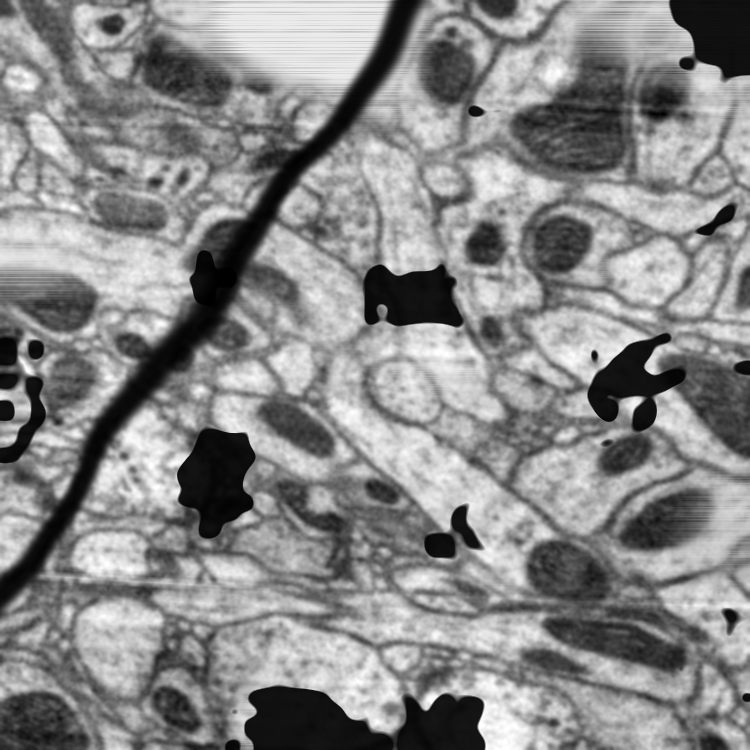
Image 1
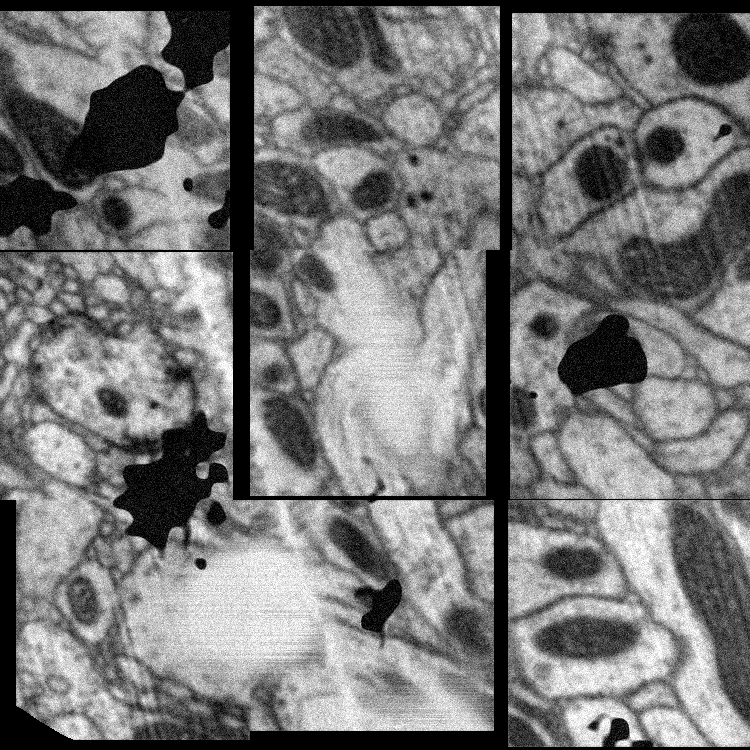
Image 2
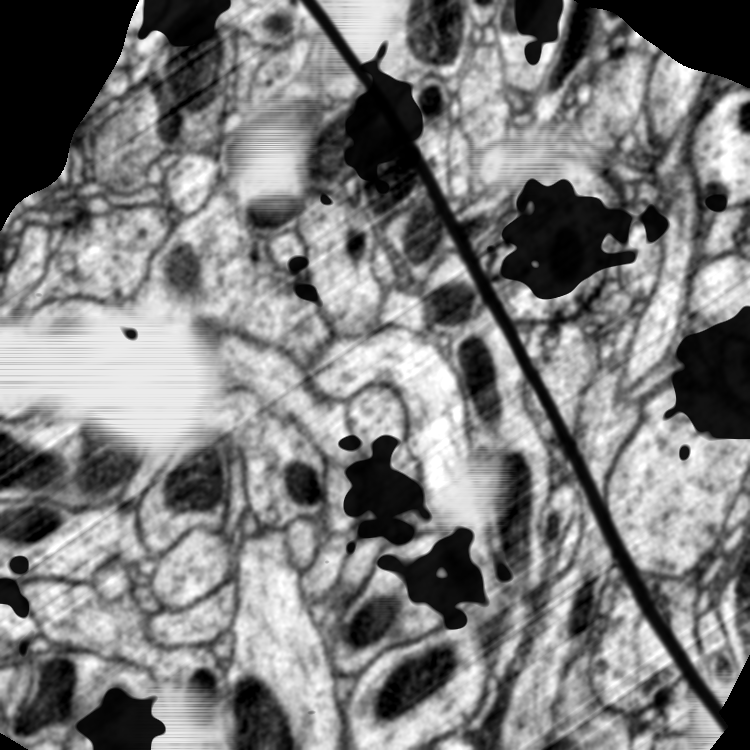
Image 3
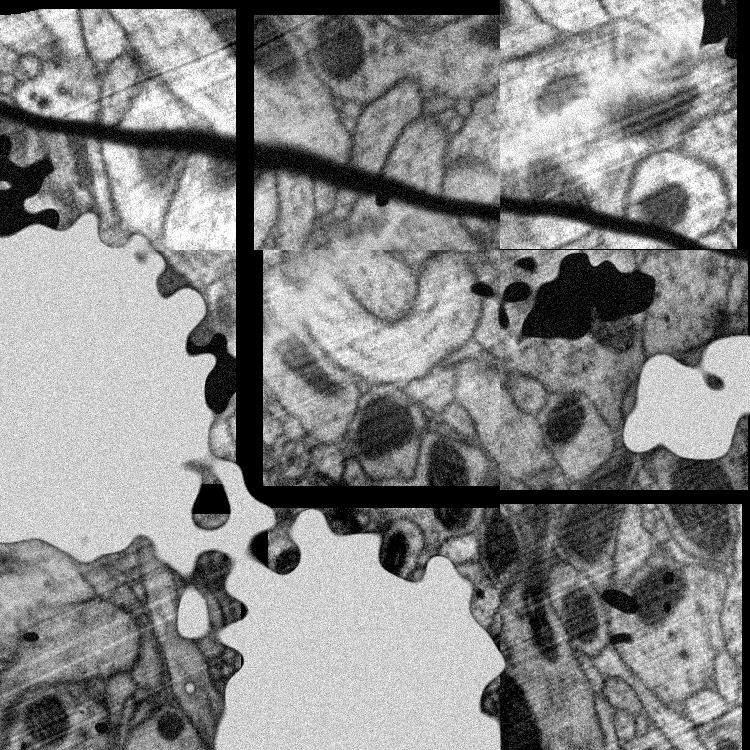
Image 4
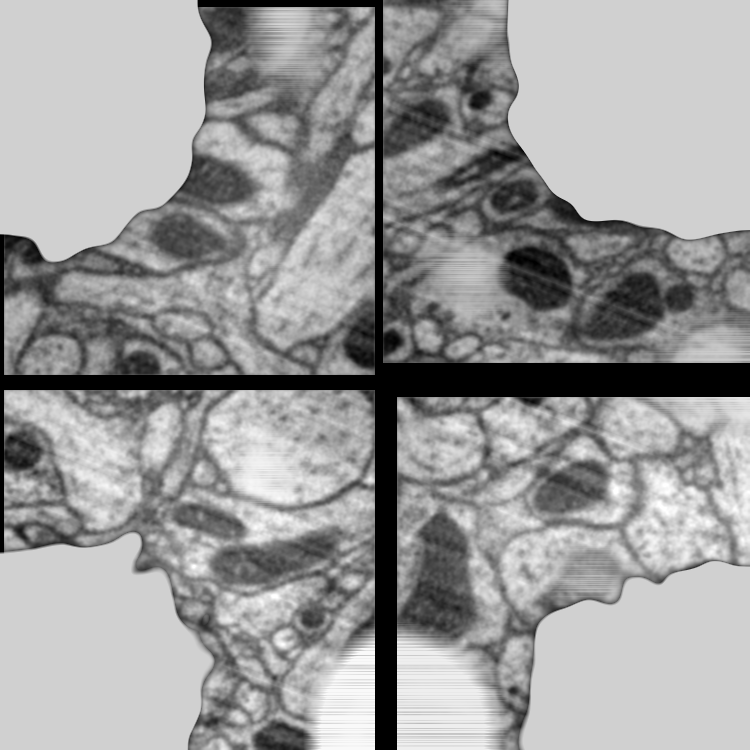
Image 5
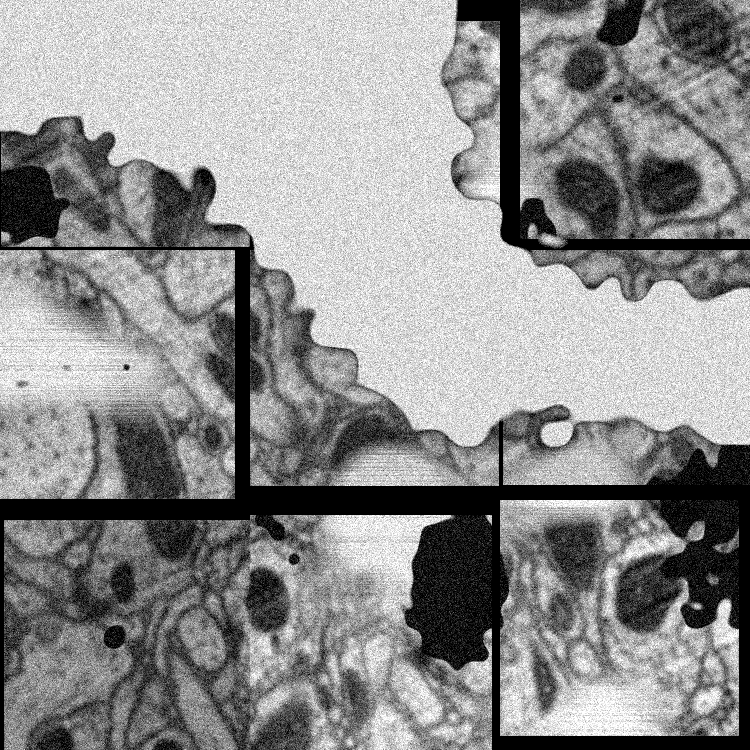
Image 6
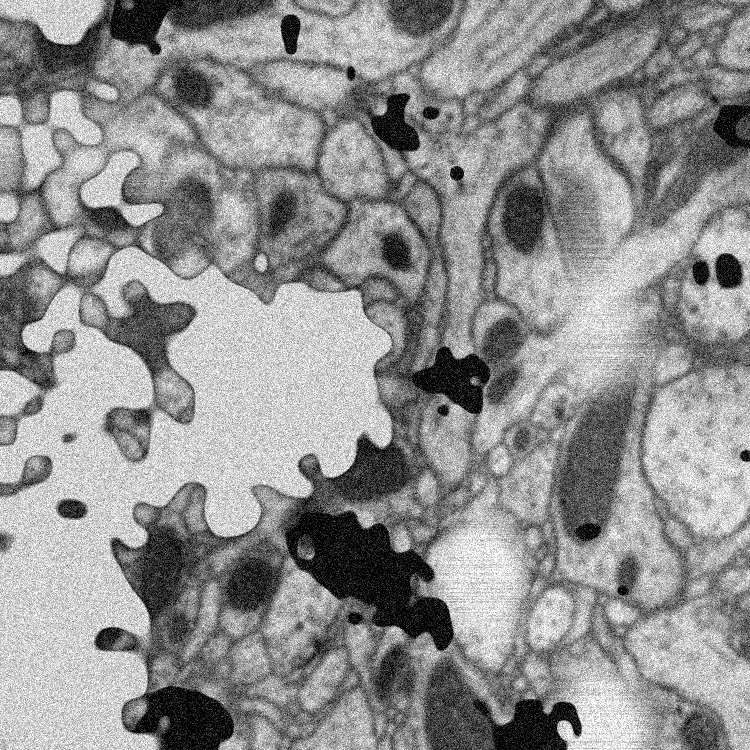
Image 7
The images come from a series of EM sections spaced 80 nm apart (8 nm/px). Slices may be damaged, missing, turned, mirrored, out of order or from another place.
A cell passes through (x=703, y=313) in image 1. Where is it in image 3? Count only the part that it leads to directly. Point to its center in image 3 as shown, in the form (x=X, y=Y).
(x=202, y=623)

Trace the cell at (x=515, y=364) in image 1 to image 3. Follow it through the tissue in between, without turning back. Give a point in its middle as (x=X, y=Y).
(x=302, y=533)

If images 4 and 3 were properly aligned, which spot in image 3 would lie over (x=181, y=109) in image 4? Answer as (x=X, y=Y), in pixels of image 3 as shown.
(x=360, y=721)

